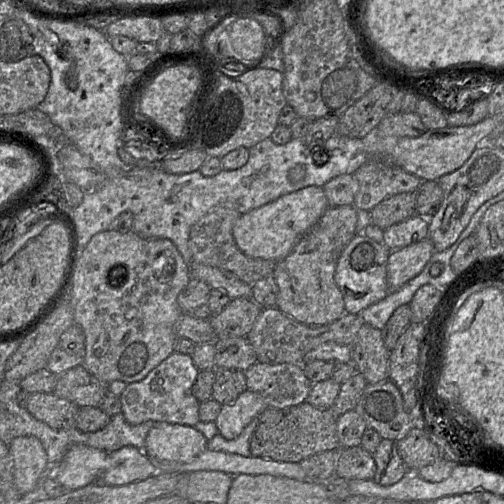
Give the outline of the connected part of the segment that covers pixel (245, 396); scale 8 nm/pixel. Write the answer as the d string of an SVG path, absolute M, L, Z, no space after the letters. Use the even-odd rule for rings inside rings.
M247 389L233 402L222 405L215 421L219 434L227 440L236 439L266 408L267 404L263 397Z

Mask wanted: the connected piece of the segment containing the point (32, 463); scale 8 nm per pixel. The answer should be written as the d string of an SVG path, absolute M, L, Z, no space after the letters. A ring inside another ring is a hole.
M21 436L9 444L12 456L14 485L20 493L33 491L42 479L48 478L48 459L40 440L34 436Z

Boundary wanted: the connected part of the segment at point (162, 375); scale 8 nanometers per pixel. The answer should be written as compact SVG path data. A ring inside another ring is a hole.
M173 352L143 380L127 384L120 396L122 413L126 420L132 425L154 421L194 427L200 421L200 402L193 395L193 387L199 372L191 355ZM157 378L159 392L156 391L155 381Z

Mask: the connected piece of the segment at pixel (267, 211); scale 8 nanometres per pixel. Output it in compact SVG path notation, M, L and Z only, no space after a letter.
M308 186L242 214L234 223L233 237L240 251L248 257L280 261L290 254L328 208L323 187Z

